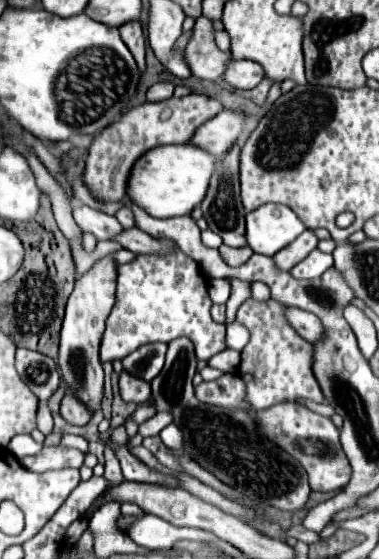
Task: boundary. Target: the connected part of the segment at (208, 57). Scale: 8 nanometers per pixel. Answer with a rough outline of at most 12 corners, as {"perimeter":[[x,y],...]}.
{"perimeter":[[198,16],[186,48],[192,76],[214,82],[232,54],[214,44],[210,20]]}

